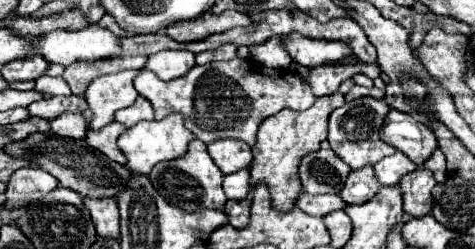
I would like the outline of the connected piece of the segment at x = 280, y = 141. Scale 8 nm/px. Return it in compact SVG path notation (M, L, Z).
M333 93L333 95L323 95L315 101L313 107L309 107L307 111L291 111L291 109L283 109L271 117L267 117L257 133L257 143L253 147L253 160L250 173L251 191L247 195L247 199L243 201L235 201L237 205L241 205L243 213L237 215L229 215L229 223L235 229L243 229L249 221L249 205L253 199L253 191L257 183L267 183L267 187L271 189L271 201L277 209L281 211L289 211L293 209L293 203L297 199L297 195L301 193L301 181L297 175L297 167L299 161L305 153L309 151L317 151L319 143L327 137L327 119L329 113L337 107L341 107L345 103L345 97L341 93Z

